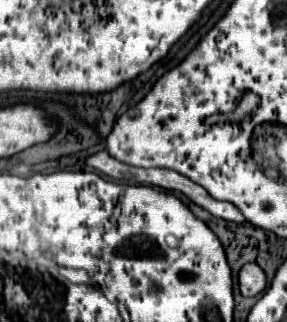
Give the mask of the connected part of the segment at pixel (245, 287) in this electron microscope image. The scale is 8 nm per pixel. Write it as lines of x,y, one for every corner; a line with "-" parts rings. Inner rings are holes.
248,263
238,273
238,289
242,297
254,297
266,287
266,275
256,263

